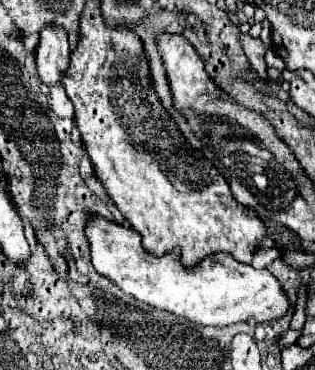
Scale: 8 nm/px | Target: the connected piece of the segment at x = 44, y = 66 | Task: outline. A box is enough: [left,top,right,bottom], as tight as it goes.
[36,29,70,85]

